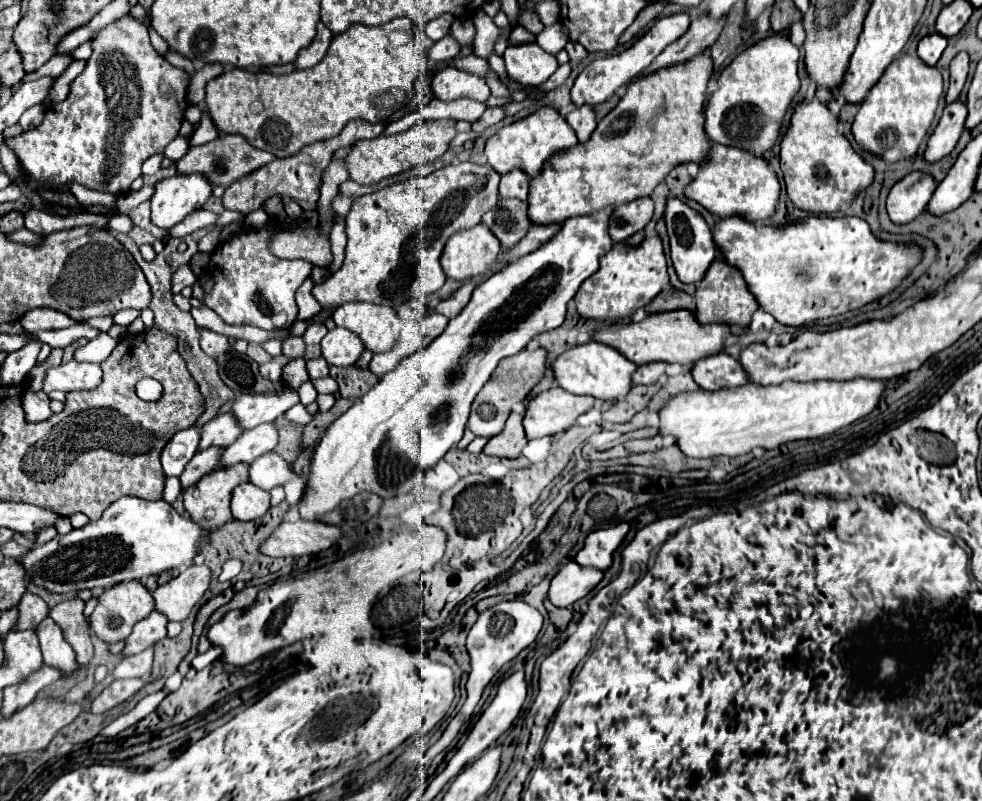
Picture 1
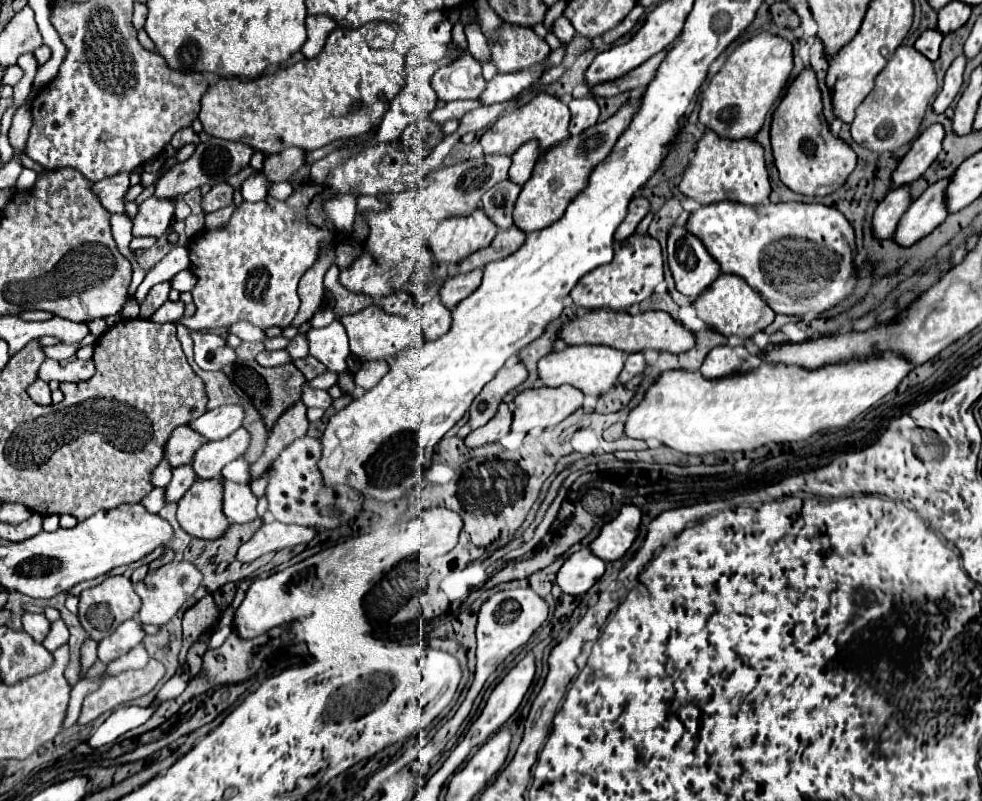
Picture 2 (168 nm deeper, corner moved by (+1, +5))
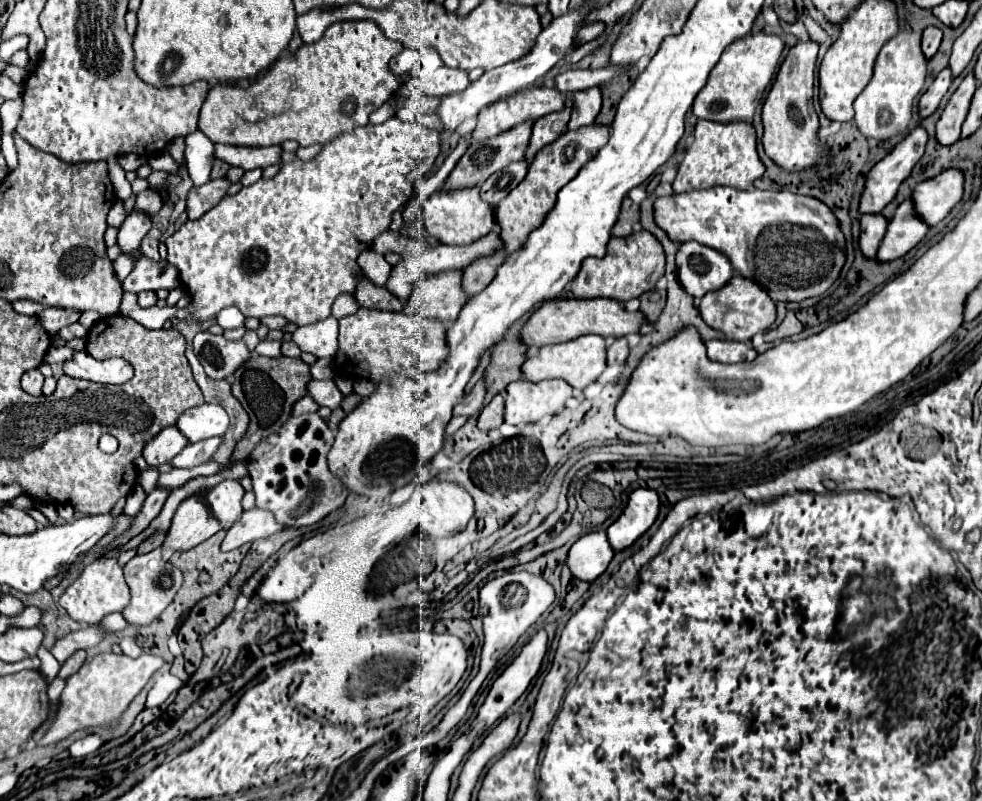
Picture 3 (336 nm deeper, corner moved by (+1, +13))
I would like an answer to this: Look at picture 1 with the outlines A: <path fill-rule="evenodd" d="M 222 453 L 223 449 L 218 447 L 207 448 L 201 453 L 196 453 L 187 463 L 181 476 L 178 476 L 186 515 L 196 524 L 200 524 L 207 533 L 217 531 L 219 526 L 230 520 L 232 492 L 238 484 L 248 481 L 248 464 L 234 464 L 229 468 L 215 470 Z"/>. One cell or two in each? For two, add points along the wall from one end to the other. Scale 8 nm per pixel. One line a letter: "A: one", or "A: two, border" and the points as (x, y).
A: two, border (214, 470), (203, 475), (193, 485), (182, 491)

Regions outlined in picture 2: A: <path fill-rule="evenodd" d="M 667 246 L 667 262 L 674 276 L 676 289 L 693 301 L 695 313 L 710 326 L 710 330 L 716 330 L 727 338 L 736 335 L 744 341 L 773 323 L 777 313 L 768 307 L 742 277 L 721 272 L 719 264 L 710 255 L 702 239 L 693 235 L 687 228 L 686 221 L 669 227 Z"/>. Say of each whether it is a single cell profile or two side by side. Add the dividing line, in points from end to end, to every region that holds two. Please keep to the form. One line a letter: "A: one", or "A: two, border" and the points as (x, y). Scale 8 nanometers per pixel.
A: two, border (721, 272), (707, 287), (692, 300)

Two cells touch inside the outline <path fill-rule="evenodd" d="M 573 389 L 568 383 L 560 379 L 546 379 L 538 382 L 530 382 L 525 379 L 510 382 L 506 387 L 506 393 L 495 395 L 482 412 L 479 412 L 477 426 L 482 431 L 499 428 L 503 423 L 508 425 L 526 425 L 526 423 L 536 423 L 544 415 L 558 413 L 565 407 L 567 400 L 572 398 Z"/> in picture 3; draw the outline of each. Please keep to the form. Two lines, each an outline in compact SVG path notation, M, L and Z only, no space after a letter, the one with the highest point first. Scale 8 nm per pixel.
M560 379L510 382L504 393L504 423L526 425L536 423L544 415L558 413L572 398L573 389Z
M504 394L495 395L485 407L482 408L482 412L479 412L477 420L477 426L482 431L490 431L490 429L499 428L504 423Z

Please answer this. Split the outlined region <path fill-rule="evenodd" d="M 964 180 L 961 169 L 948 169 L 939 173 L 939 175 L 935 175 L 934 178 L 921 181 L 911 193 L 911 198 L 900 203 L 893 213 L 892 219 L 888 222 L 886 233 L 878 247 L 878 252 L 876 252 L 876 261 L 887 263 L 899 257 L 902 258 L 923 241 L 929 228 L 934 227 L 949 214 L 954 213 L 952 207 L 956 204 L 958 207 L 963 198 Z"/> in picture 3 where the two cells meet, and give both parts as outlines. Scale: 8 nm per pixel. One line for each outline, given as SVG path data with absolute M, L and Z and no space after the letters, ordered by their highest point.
M948 169L935 175L934 178L921 181L911 193L911 201L914 204L914 210L918 217L926 223L929 228L940 223L949 214L954 213L952 207L960 205L962 194L964 192L964 174L961 169Z
M911 198L898 205L888 222L888 228L878 247L875 258L878 263L887 263L902 258L918 246L929 227L918 217Z

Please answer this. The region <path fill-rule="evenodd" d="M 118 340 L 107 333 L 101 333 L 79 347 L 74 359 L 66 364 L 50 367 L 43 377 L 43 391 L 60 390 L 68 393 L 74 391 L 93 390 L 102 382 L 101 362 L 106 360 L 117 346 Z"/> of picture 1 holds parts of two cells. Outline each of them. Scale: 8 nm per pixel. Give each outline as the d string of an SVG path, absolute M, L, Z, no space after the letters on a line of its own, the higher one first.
M101 333L97 338L90 340L79 347L74 353L77 362L97 363L101 365L117 346L118 340L111 338L107 333Z
M75 359L66 364L50 367L43 377L43 391L60 390L68 393L93 390L102 382L103 371L100 364L77 362Z

